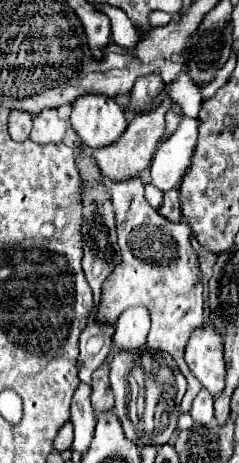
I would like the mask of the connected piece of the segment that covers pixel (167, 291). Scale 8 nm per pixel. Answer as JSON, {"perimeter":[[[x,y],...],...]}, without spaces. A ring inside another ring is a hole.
{"perimeter":[[[131,177],[127,181],[117,181],[109,187],[111,201],[117,219],[117,237],[121,247],[121,263],[115,267],[111,277],[103,283],[103,301],[99,307],[99,319],[109,319],[111,323],[117,317],[135,305],[147,305],[151,309],[151,331],[147,337],[147,347],[167,351],[181,373],[187,379],[187,393],[181,403],[181,413],[191,409],[195,395],[203,385],[189,371],[183,353],[193,329],[203,325],[203,285],[199,271],[199,257],[191,247],[189,225],[185,221],[171,223],[153,209],[143,197],[143,181]]]}

